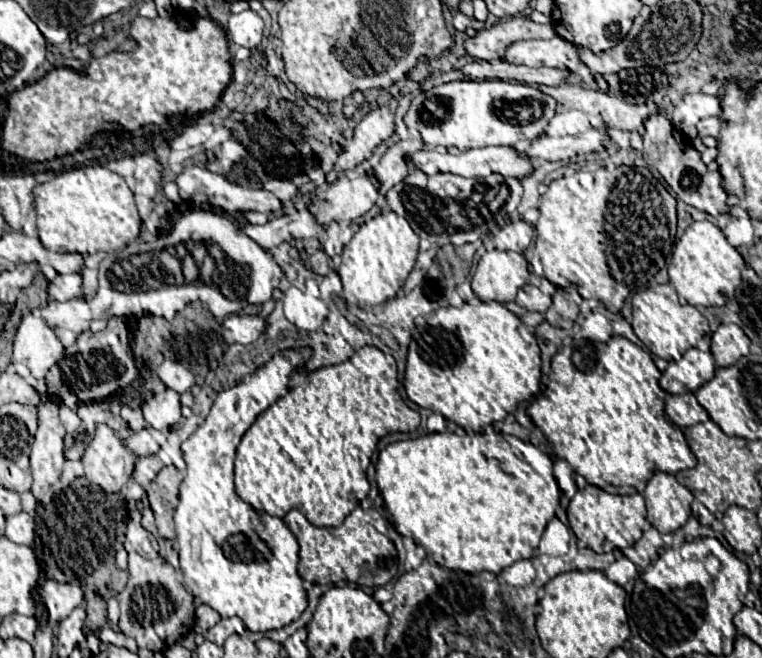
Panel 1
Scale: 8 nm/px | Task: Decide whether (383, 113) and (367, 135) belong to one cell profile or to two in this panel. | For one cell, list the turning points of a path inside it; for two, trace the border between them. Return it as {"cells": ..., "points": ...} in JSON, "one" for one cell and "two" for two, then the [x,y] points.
{"cells":"one","points":[[382,125]]}

